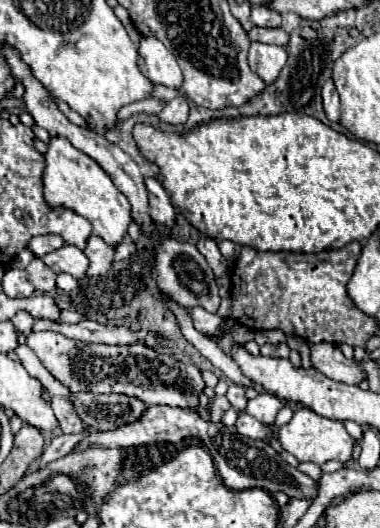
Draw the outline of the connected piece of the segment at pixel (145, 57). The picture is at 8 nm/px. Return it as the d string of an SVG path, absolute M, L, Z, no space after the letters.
M153 36L141 38L137 66L153 84L181 88L183 72L177 64L175 56L171 56L171 52L165 48L165 44L157 38L153 38Z

